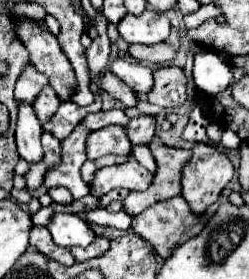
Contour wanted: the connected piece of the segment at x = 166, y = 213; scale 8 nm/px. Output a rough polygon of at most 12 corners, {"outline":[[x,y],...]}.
{"outline":[[182,195],[132,217],[132,229],[166,259],[206,227]]}

